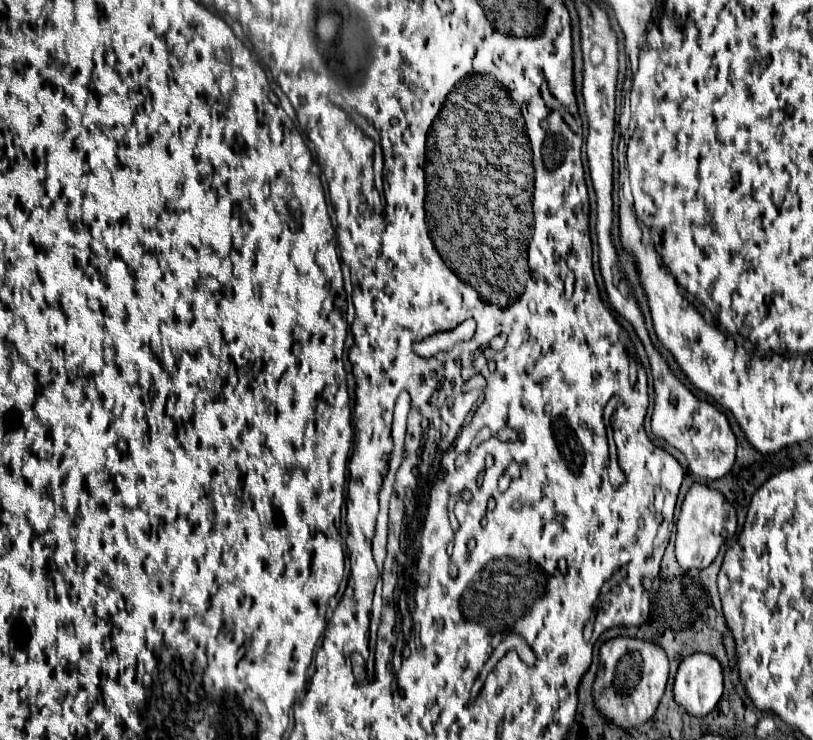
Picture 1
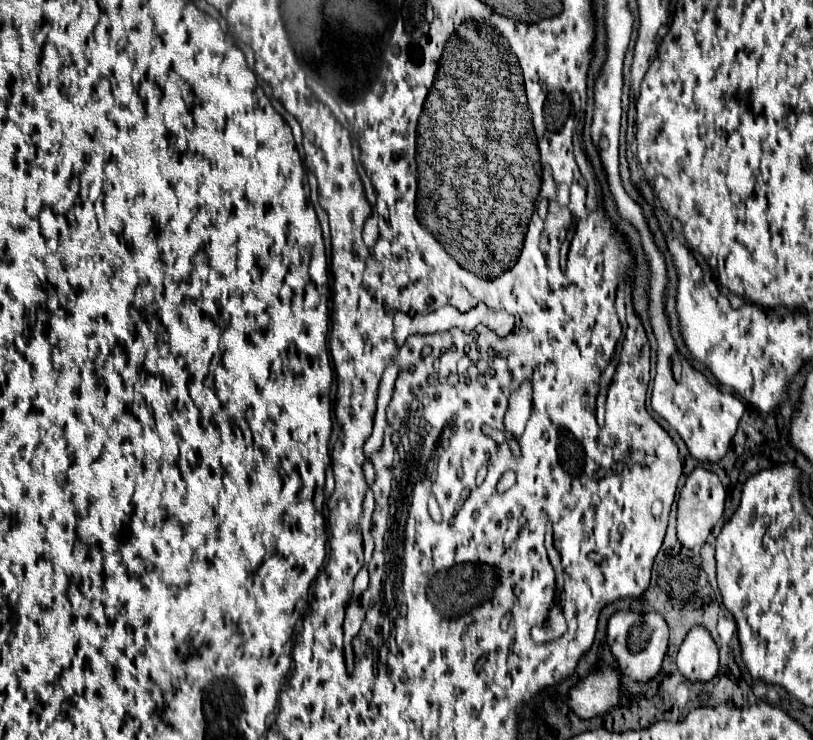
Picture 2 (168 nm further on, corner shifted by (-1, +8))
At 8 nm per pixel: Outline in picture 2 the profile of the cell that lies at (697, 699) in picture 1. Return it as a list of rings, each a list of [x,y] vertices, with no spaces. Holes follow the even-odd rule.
[[[694,626],[688,632],[678,652],[678,670],[690,682],[710,682],[716,678],[720,670],[718,646],[706,628]]]

